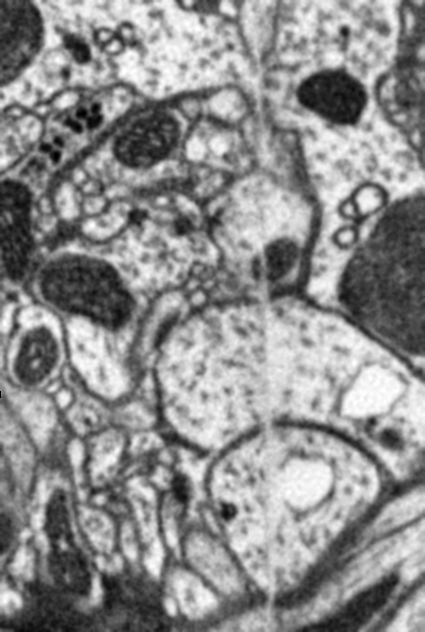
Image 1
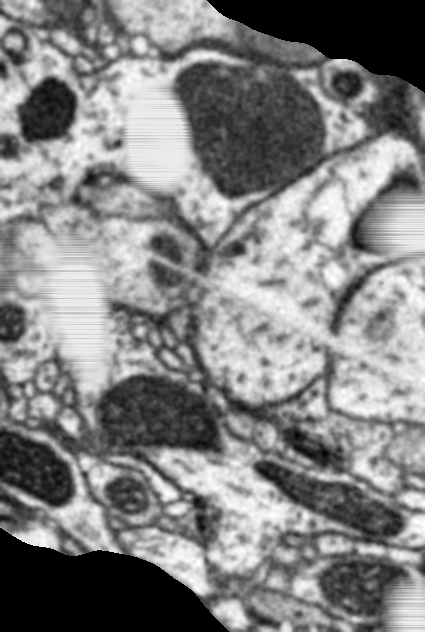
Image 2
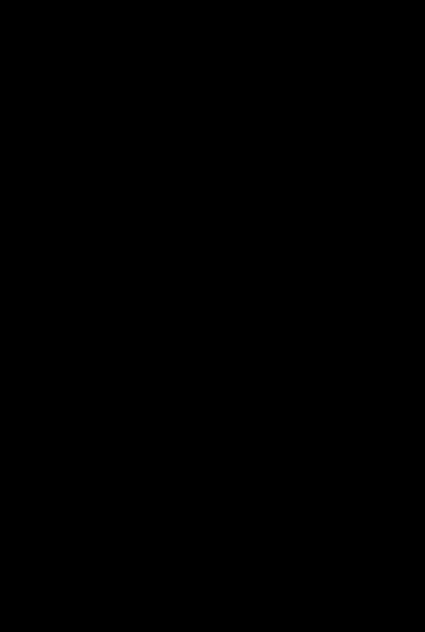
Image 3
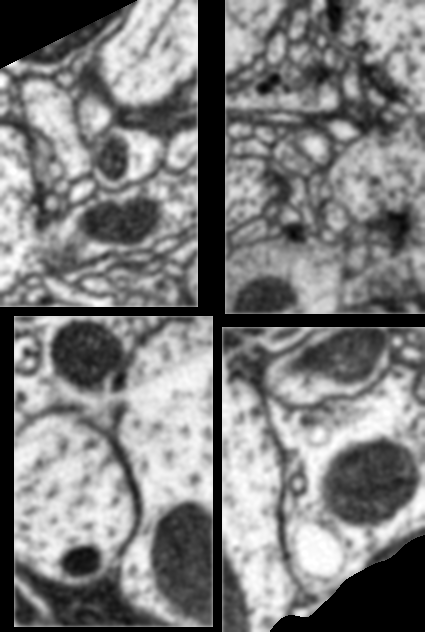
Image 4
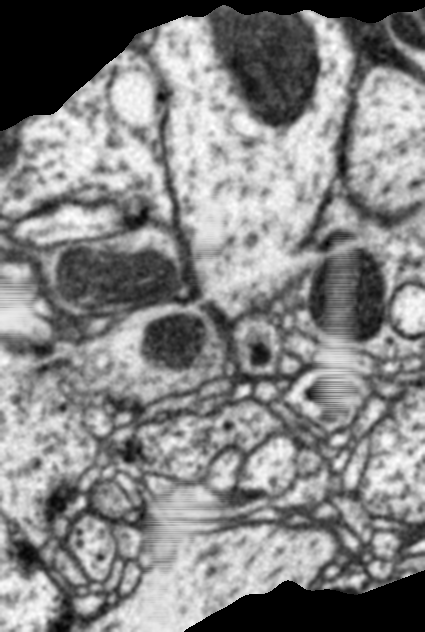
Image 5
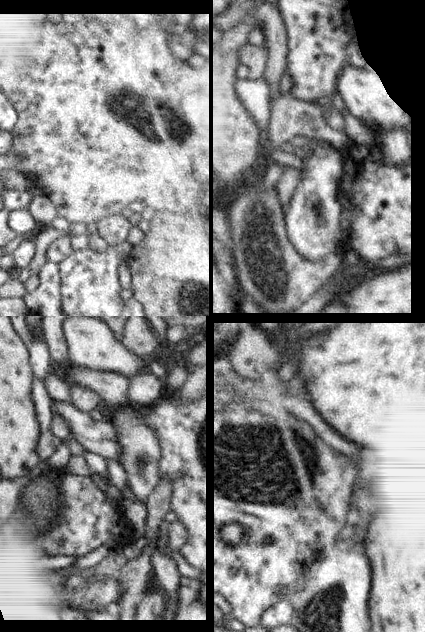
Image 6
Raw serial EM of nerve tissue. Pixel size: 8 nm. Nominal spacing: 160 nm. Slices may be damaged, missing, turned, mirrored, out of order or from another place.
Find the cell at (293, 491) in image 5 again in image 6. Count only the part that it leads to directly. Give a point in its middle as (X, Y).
(98, 438)

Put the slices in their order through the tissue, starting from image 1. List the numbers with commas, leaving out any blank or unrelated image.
1, 2, 4, 5, 6

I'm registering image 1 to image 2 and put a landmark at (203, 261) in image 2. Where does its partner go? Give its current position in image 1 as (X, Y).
(281, 302)

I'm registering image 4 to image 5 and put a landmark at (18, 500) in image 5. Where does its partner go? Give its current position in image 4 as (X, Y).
(392, 126)

